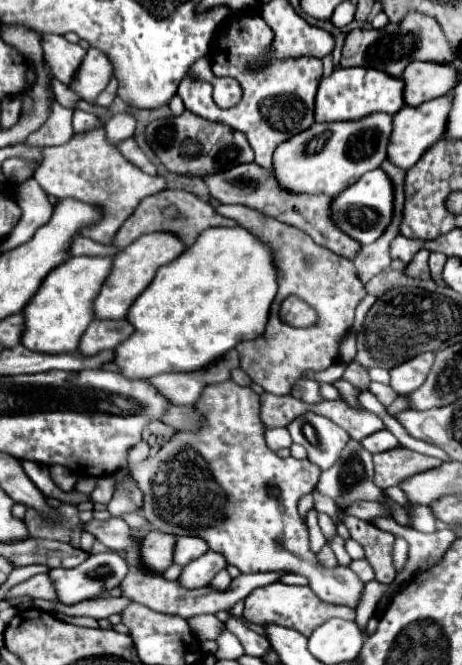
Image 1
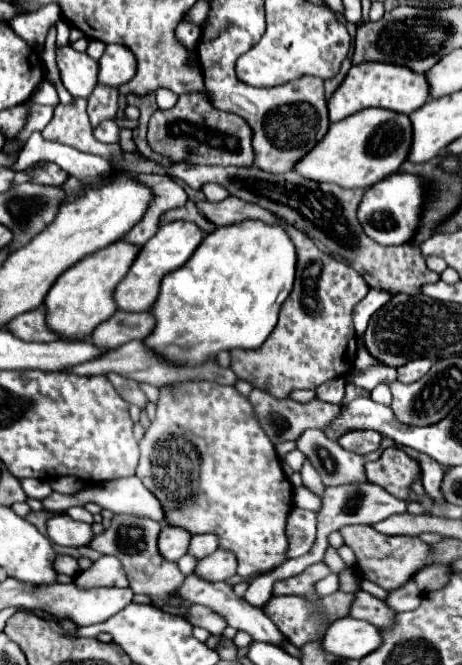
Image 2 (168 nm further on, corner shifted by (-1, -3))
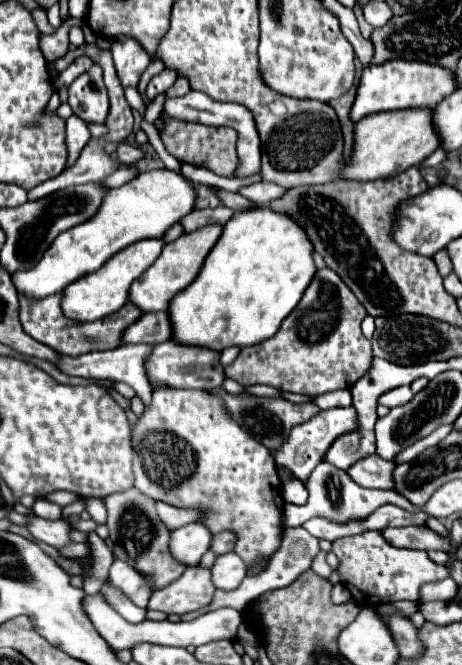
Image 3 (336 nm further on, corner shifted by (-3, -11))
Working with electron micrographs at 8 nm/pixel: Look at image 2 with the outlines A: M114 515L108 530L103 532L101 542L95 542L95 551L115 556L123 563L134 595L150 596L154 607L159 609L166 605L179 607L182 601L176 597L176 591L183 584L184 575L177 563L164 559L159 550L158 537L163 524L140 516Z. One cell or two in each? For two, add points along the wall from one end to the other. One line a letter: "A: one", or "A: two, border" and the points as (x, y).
A: one

